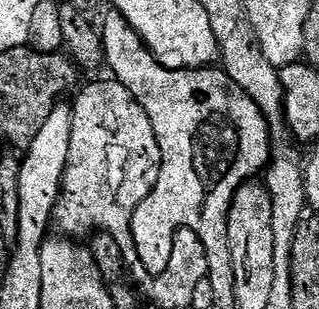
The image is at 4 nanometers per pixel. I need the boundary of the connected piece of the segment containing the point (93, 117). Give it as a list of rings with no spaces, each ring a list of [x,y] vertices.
[[[113,80],[88,83],[75,96],[74,102],[72,101],[72,144],[68,144],[68,160],[62,176],[62,190],[58,193],[58,202],[54,205],[52,217],[56,230],[58,226],[57,233],[71,240],[82,240],[82,237],[85,239],[101,228],[109,232],[120,244],[129,273],[140,273],[144,269],[144,263],[132,240],[130,218],[134,209],[146,197],[148,188],[156,184],[161,163],[160,144],[156,140],[156,132],[152,132],[148,112],[140,108],[132,92],[128,92],[124,84]]]

